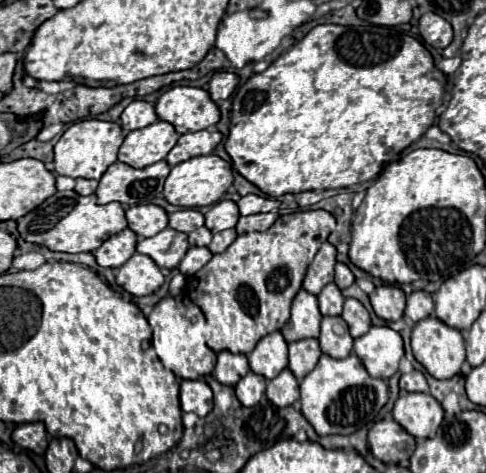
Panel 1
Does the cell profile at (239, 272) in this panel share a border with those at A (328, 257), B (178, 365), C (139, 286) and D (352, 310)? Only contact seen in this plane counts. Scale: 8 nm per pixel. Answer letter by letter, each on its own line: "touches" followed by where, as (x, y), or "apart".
A: touches (311, 261)
B: touches (194, 303)
C: apart
D: apart

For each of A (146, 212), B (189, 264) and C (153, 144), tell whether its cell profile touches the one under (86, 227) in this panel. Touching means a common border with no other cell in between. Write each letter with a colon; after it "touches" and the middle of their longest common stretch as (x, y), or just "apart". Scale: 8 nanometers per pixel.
A: touches (125, 217)
B: apart
C: apart

